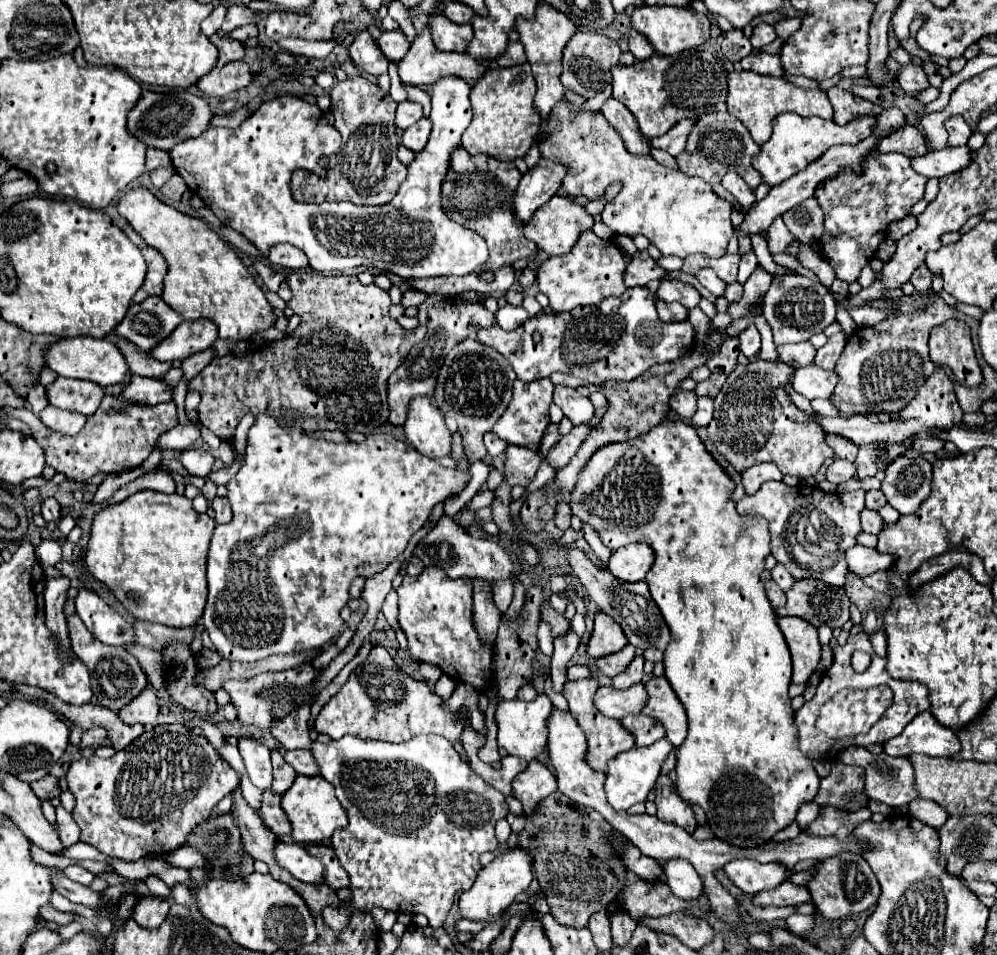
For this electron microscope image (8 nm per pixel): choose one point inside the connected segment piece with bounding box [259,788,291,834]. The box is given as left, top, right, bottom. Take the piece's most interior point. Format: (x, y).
(271, 804)

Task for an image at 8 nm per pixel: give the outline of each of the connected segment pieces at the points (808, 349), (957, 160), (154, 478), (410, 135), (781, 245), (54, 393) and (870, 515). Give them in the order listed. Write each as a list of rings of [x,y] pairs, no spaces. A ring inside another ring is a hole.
[[[801,342],[801,344],[783,344],[777,348],[777,352],[779,358],[785,360],[787,364],[791,364],[793,368],[801,368],[813,364],[817,350],[811,346],[811,342]]]
[[[967,146],[961,148],[943,148],[943,150],[935,150],[935,152],[927,152],[925,156],[913,158],[913,168],[927,176],[927,178],[943,178],[947,174],[959,172],[961,168],[965,168],[971,162],[973,150]]]
[[[159,470],[159,472],[147,472],[145,476],[121,486],[115,494],[113,494],[113,502],[123,502],[125,498],[129,498],[131,494],[135,492],[141,492],[141,490],[157,490],[157,492],[175,492],[175,480],[171,478],[169,472],[165,470]]]
[[[421,118],[417,124],[409,126],[403,132],[403,144],[407,148],[411,148],[413,152],[421,152],[421,148],[425,148],[427,138],[431,134],[431,120],[429,118]]]
[[[775,218],[767,232],[769,232],[767,244],[769,244],[769,252],[771,252],[771,254],[785,252],[785,248],[795,240],[795,238],[791,236],[791,232],[785,228],[785,224],[783,224],[781,218]]]
[[[61,376],[55,380],[55,384],[47,388],[49,404],[71,412],[81,412],[85,416],[91,416],[99,408],[103,396],[105,396],[103,388],[93,382]]]
[[[863,508],[859,516],[861,516],[861,528],[863,528],[863,532],[867,532],[867,534],[879,534],[881,532],[883,520],[881,520],[881,516],[875,510]]]

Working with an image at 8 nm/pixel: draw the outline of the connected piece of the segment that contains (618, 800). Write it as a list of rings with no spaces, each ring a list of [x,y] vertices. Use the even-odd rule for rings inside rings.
[[[667,738],[657,740],[655,744],[647,746],[647,748],[631,748],[629,752],[619,754],[617,758],[613,758],[609,762],[609,770],[607,770],[607,782],[605,782],[605,792],[607,792],[607,800],[615,810],[627,810],[637,802],[645,802],[649,792],[655,788],[657,776],[661,772],[661,766],[667,758],[667,754],[671,752],[671,742]]]

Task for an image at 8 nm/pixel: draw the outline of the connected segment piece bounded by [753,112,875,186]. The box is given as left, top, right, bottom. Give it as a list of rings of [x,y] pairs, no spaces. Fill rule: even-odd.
[[[785,112],[773,120],[773,136],[761,146],[761,152],[753,158],[753,168],[761,174],[761,180],[769,186],[777,186],[793,174],[805,170],[807,164],[817,160],[825,150],[837,144],[857,144],[865,140],[875,126],[873,116],[861,116],[847,126],[839,126],[829,120],[821,120],[817,116],[803,118],[795,112]]]

